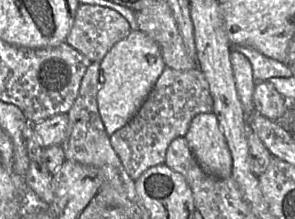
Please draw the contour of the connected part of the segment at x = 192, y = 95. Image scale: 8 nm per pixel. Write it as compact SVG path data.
M166 67L138 112L123 128L110 137L110 143L119 156L127 174L135 181L149 168L164 164L168 146L173 140L186 135L193 118L200 114L210 114L212 112L213 99L209 91L209 85L199 68L180 71Z

